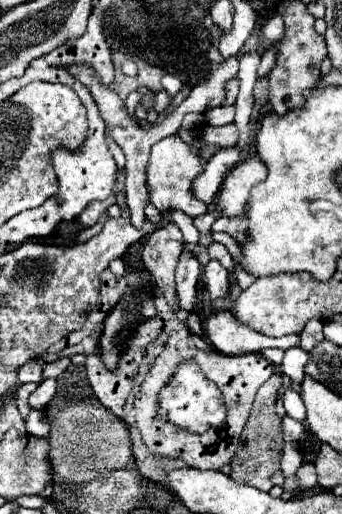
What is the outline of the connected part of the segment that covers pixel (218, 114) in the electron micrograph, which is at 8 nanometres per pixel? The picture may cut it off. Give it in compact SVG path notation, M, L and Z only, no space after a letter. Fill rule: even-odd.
M220 106L220 108L212 108L208 112L204 112L206 124L210 126L222 126L228 122L234 122L234 106Z

